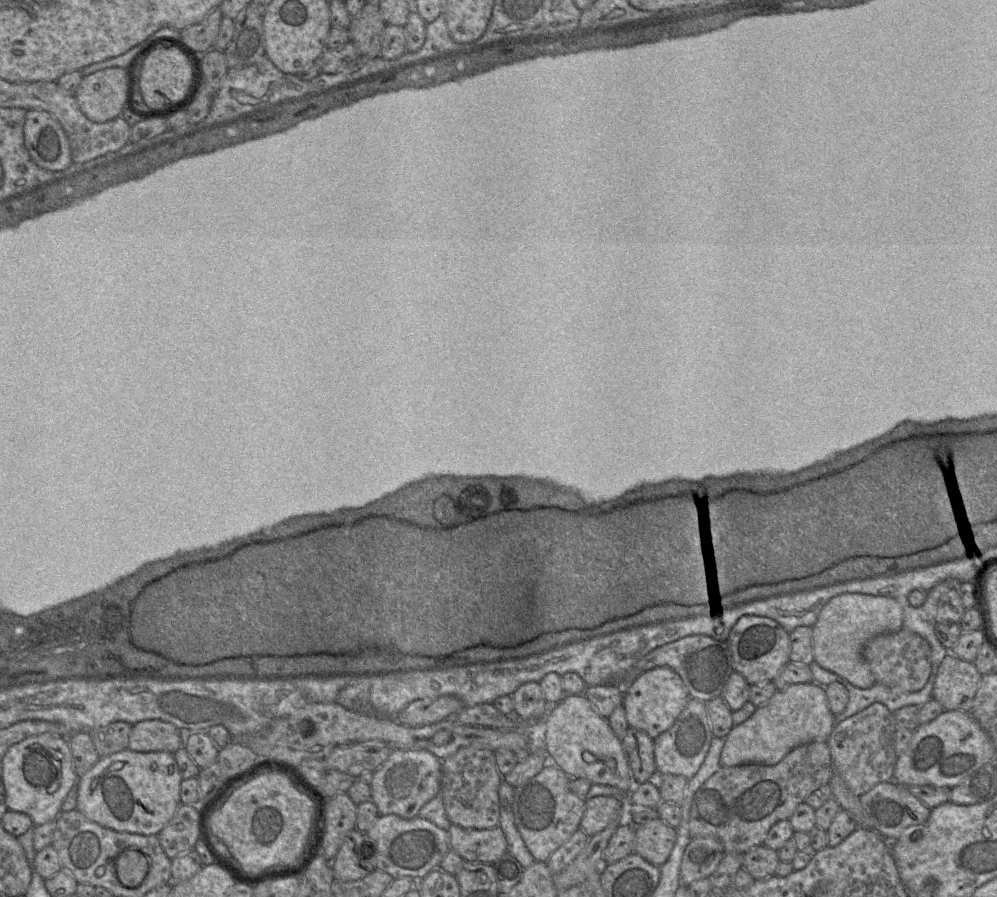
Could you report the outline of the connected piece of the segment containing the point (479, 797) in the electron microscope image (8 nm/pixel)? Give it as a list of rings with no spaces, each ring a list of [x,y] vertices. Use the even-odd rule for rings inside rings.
[[[462,747],[441,760],[440,793],[447,818],[463,828],[490,829],[499,825],[498,789],[503,776],[497,770],[494,752]]]

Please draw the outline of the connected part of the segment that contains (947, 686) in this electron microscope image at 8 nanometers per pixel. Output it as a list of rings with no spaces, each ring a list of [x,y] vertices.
[[[948,652],[935,676],[932,698],[945,711],[970,712],[981,676],[973,663]]]

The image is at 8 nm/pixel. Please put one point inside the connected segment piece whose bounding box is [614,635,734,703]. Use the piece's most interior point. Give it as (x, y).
(704, 664)

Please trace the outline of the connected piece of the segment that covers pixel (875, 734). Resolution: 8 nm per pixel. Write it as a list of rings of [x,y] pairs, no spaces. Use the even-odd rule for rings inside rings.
[[[873,703],[835,724],[827,741],[833,772],[843,779],[856,796],[860,797],[879,783],[893,781],[897,760],[895,733],[893,713],[881,703]]]

